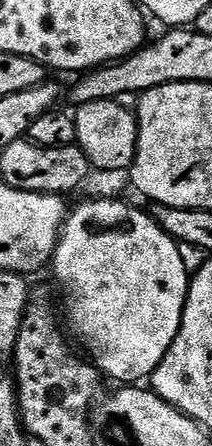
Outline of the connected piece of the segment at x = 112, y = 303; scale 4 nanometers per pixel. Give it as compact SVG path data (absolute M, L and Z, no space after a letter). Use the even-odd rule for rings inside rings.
M86 200L78 209L71 211L67 215L66 223L62 225L62 235L58 237L58 245L54 251L52 269L54 276L58 279L58 284L62 287L62 292L66 295L66 320L70 323L72 331L78 335L78 340L90 351L89 359L95 368L107 381L119 380L117 383L122 386L130 386L135 382L142 382L145 378L153 377L156 366L168 354L176 334L180 330L180 322L184 314L186 305L186 294L190 290L191 273L186 273L186 260L182 257L183 249L177 240L173 240L170 235L161 228L149 211L133 208L130 204L125 204L122 200Z

